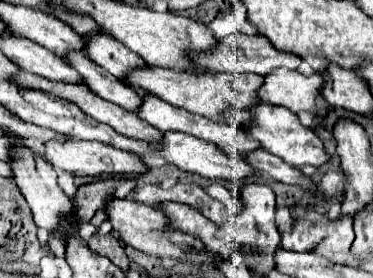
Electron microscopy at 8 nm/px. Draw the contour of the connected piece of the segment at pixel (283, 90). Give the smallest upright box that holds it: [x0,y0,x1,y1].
[256,68,326,116]

